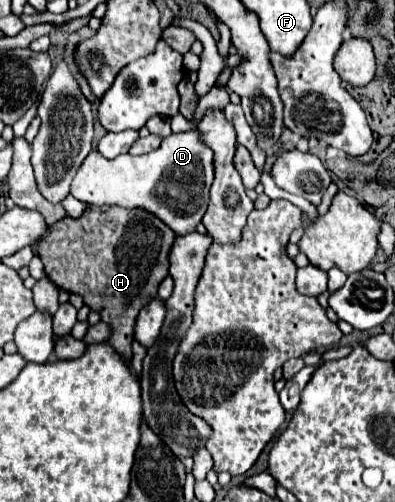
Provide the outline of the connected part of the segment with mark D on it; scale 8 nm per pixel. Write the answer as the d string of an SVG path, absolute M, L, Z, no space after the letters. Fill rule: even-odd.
M190 130L170 134L162 140L160 148L140 156L120 154L110 160L98 150L92 150L72 180L72 196L92 206L146 208L166 222L178 236L186 236L196 230L196 224L204 216L212 180L214 152L204 144L200 130ZM144 162L148 164L144 166Z

